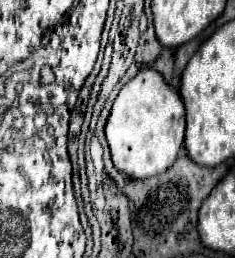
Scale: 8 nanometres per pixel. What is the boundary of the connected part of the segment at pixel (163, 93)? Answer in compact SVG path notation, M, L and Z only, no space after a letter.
M140 70L126 82L114 100L106 122L106 140L112 164L128 178L150 178L166 172L184 146L184 104L176 90L172 90L160 72Z

